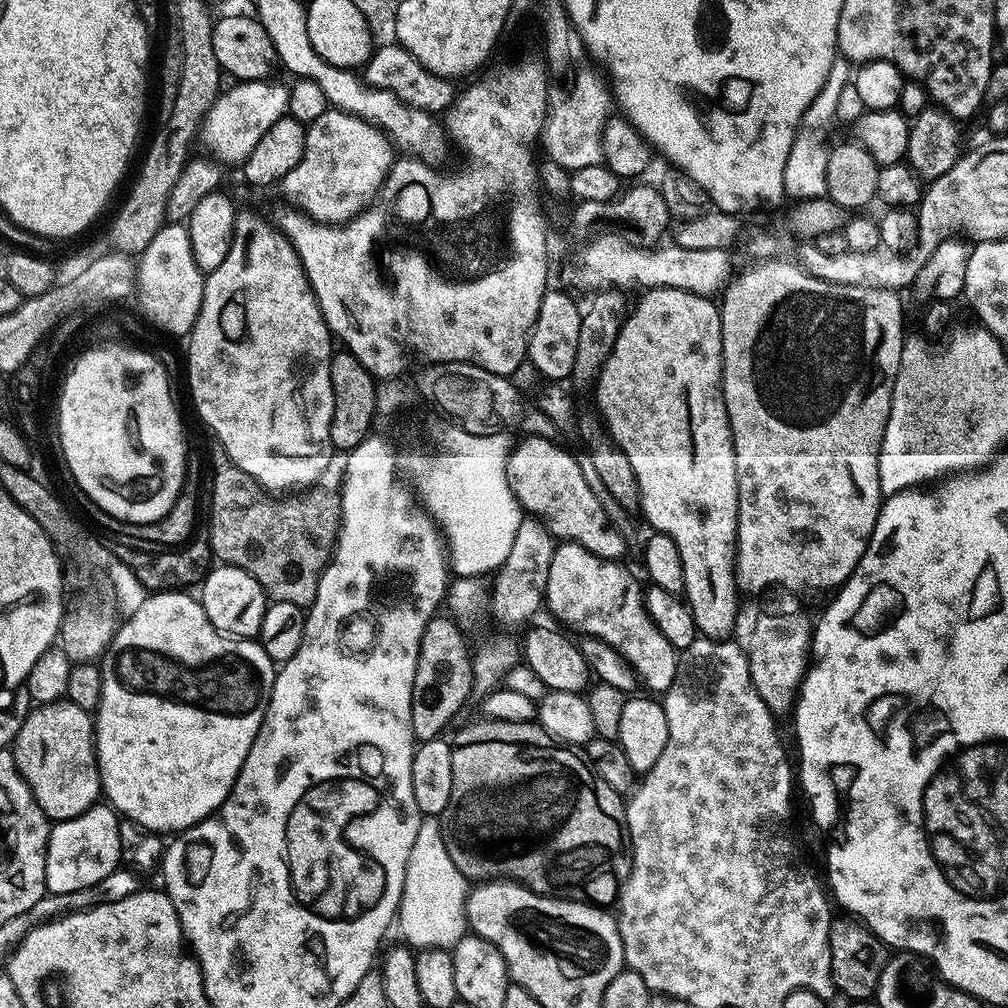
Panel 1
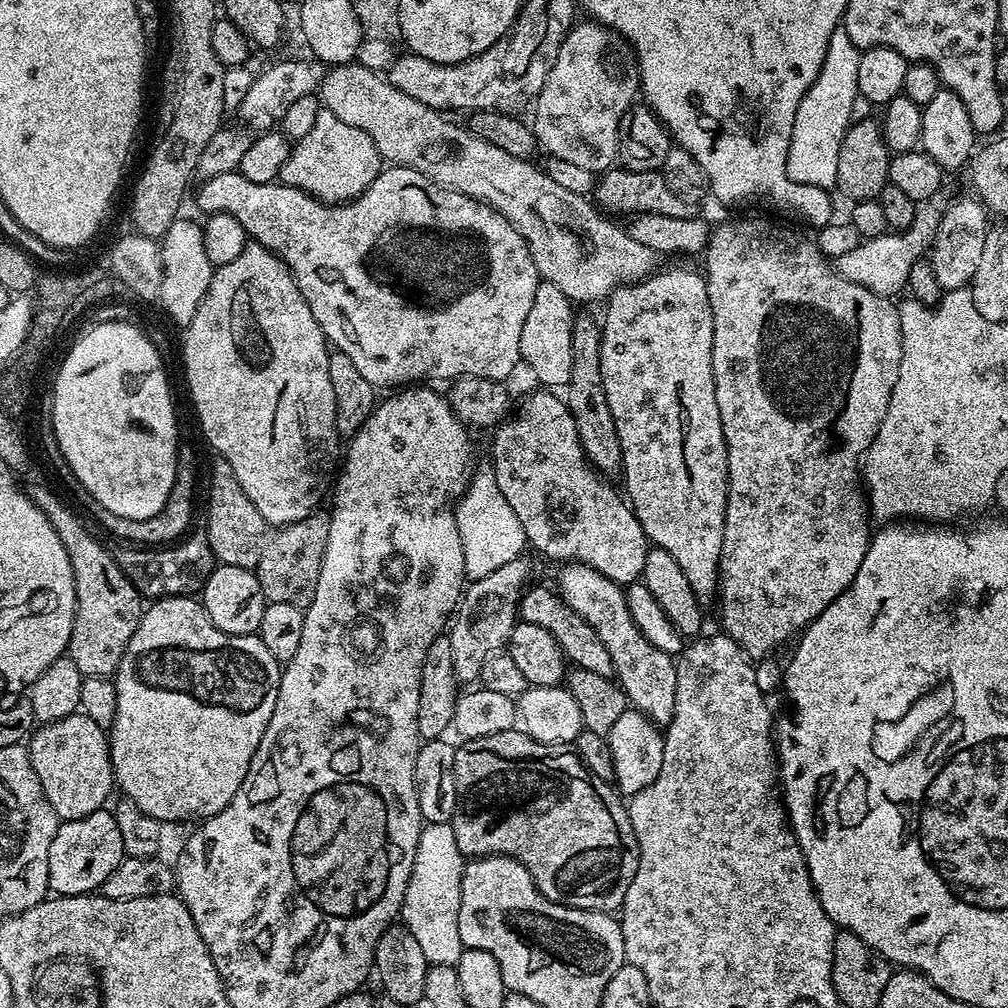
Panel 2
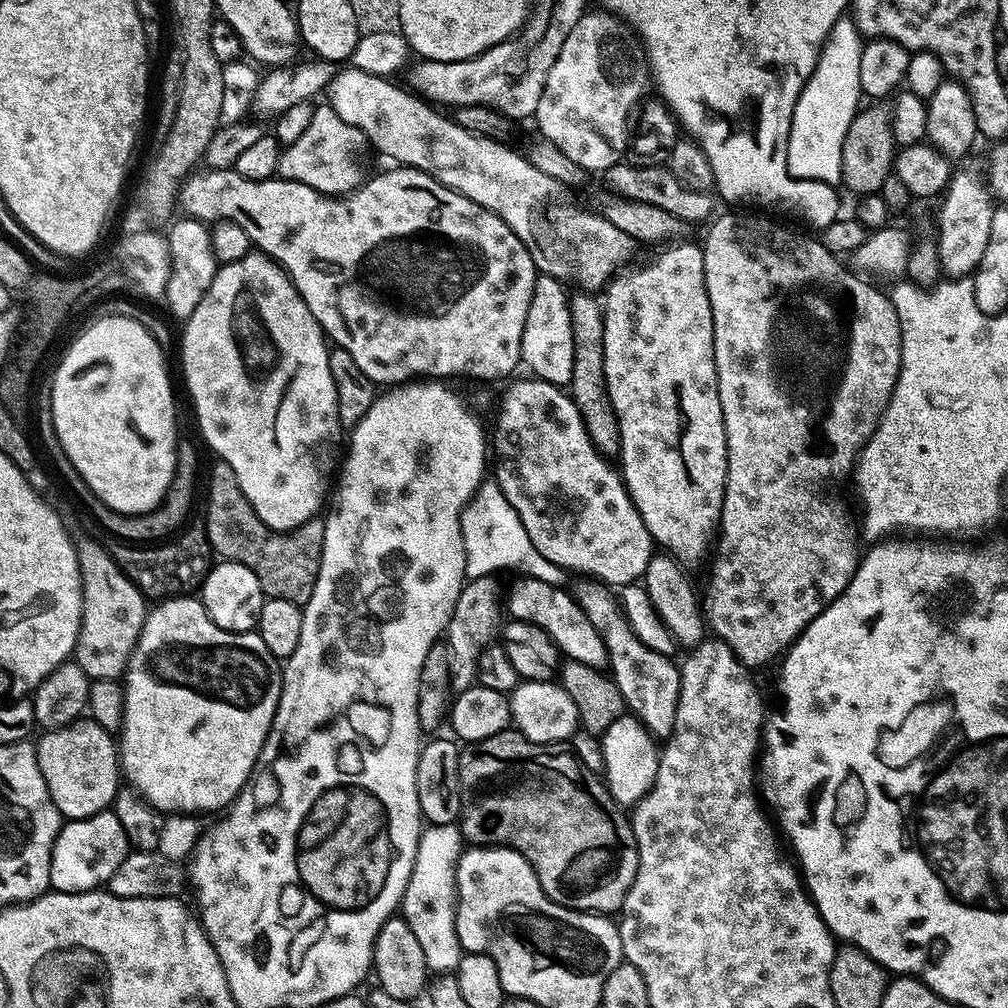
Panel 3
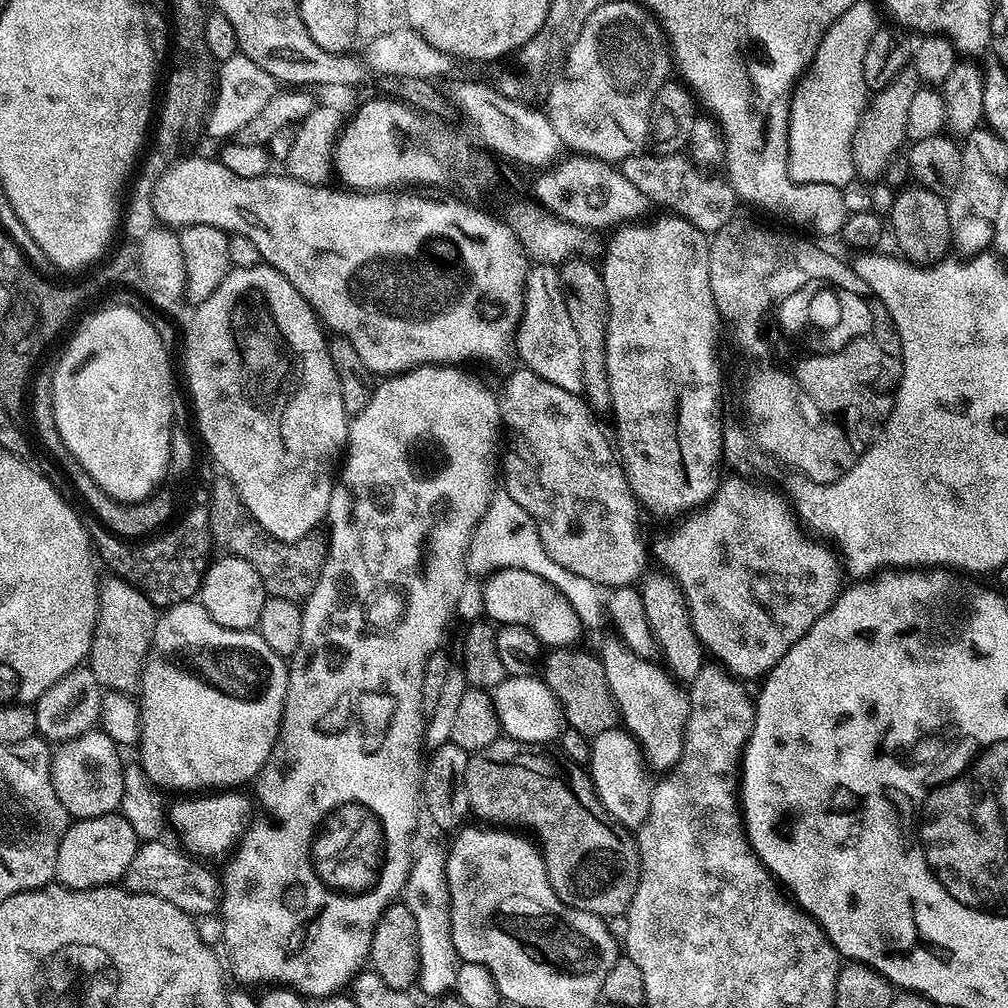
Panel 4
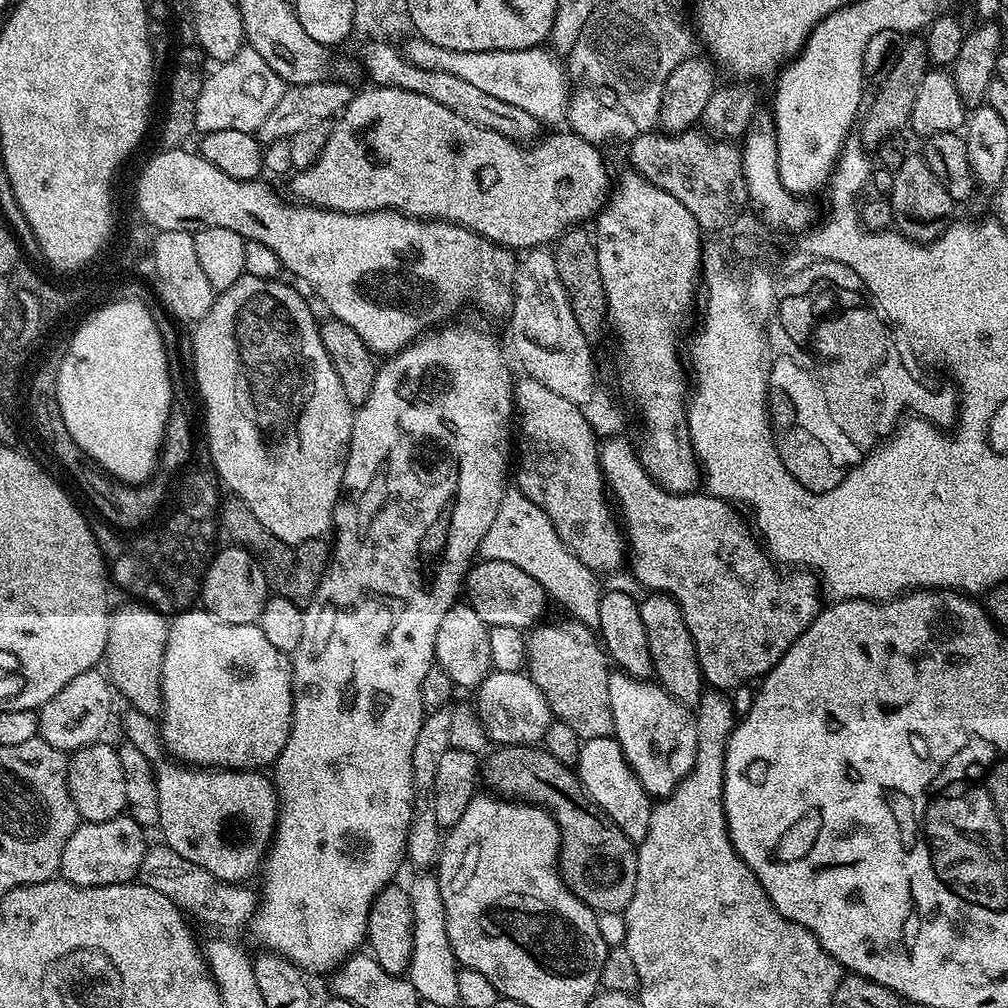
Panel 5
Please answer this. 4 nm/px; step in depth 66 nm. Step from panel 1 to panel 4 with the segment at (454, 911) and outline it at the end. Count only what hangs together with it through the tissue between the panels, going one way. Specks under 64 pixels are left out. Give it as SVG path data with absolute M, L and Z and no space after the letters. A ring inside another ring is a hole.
M428 844L415 853L412 866L408 870L408 881L404 884L402 903L414 914L418 925L416 941L420 955L418 988L428 996L443 998L452 992L458 957L454 950L454 938L450 930L450 890L446 882L446 862L448 857L443 847Z

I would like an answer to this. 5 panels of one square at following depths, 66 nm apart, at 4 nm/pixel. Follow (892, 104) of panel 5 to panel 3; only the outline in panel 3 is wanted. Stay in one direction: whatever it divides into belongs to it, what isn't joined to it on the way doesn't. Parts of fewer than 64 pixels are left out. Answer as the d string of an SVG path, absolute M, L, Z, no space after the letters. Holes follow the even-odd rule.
M873 102L868 109L857 111L856 117L850 122L850 130L846 130L846 142L842 142L842 174L840 179L843 187L857 192L857 197L879 193L883 189L888 176L893 175L894 161L898 151L898 145L892 133L892 109L887 103Z

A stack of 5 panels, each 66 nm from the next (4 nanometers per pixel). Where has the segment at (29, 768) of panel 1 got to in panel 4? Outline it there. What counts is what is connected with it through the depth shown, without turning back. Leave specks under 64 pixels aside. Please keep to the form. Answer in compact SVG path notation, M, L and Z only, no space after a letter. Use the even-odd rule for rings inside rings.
M93 730L78 738L61 740L52 748L52 781L58 802L69 817L85 820L95 816L110 816L122 802L121 749L102 730Z

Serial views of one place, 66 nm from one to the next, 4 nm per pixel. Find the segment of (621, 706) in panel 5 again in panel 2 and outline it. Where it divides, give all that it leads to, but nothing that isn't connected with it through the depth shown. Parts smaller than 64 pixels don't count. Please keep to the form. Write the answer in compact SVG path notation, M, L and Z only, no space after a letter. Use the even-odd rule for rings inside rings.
M568 562L561 568L564 569L560 572L558 595L567 602L570 610L582 614L582 618L594 626L594 634L598 634L606 650L610 650L615 679L628 695L631 707L643 716L649 716L657 726L667 726L674 714L676 693L676 665L673 657L658 650L658 646L650 643L642 630L638 630L634 618L630 616L630 606L621 585L586 564Z

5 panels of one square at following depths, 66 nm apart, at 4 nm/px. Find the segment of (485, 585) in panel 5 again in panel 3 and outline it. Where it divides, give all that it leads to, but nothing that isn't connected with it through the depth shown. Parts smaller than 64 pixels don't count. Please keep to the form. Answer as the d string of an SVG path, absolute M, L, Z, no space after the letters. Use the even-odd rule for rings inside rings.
M521 575L519 577L520 580L516 580L512 585L509 586L508 590L506 588L506 612L509 617L513 620L521 620L522 622L526 622L527 624L533 624L534 626L538 626L542 629L550 639L556 643L556 647L560 649L561 653L567 659L573 660L574 662L582 662L582 666L590 666L591 668L598 668L601 670L608 668L608 651L606 650L606 642L602 642L602 634L598 634L598 630L594 630L594 622L590 622L590 618L586 613L584 613L583 603L578 599L575 600L574 597L571 596L570 593L567 592L567 587L561 586L559 584L551 584L550 582L542 582L538 578L534 578L533 576Z

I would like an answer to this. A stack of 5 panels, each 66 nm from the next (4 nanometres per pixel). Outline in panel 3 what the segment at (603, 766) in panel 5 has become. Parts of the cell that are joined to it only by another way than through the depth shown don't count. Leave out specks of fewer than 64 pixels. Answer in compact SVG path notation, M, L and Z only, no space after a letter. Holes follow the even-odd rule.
M625 714L610 722L608 729L599 737L599 742L604 759L602 779L611 799L620 806L635 806L654 786L661 754L657 741L635 716Z

